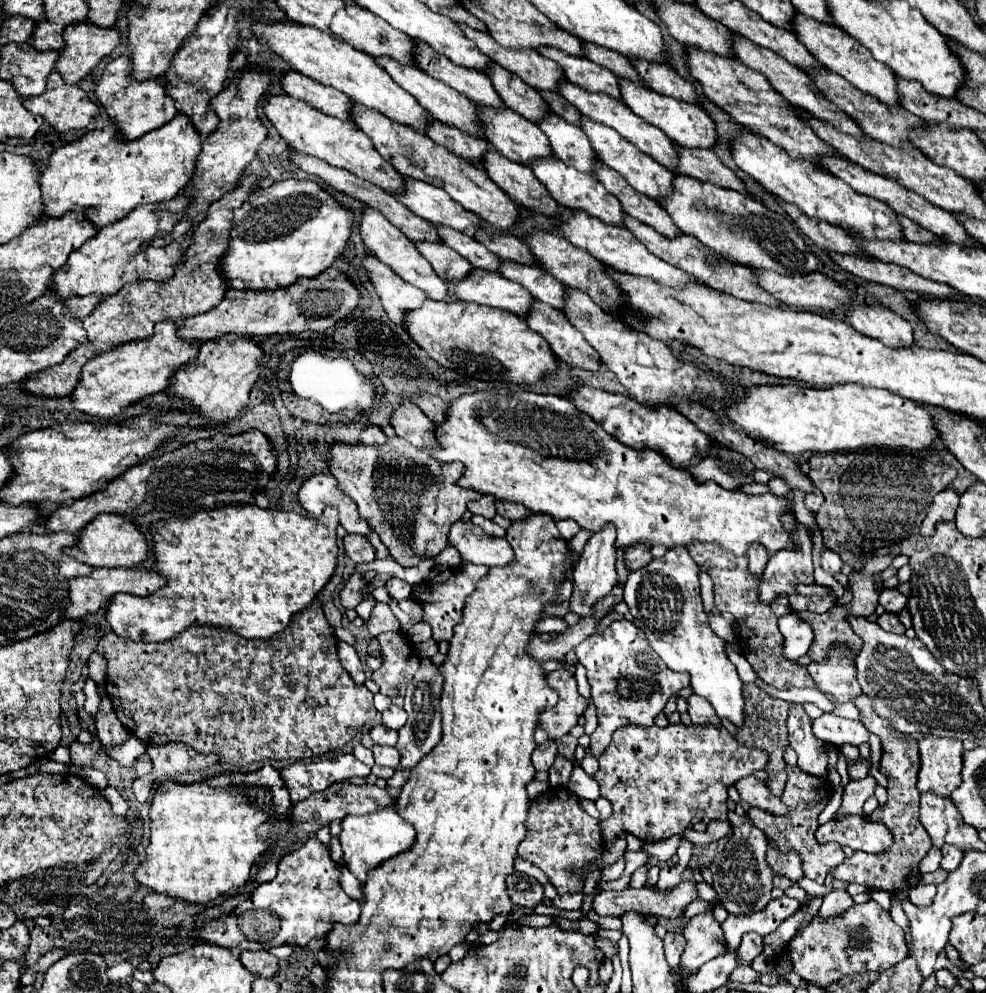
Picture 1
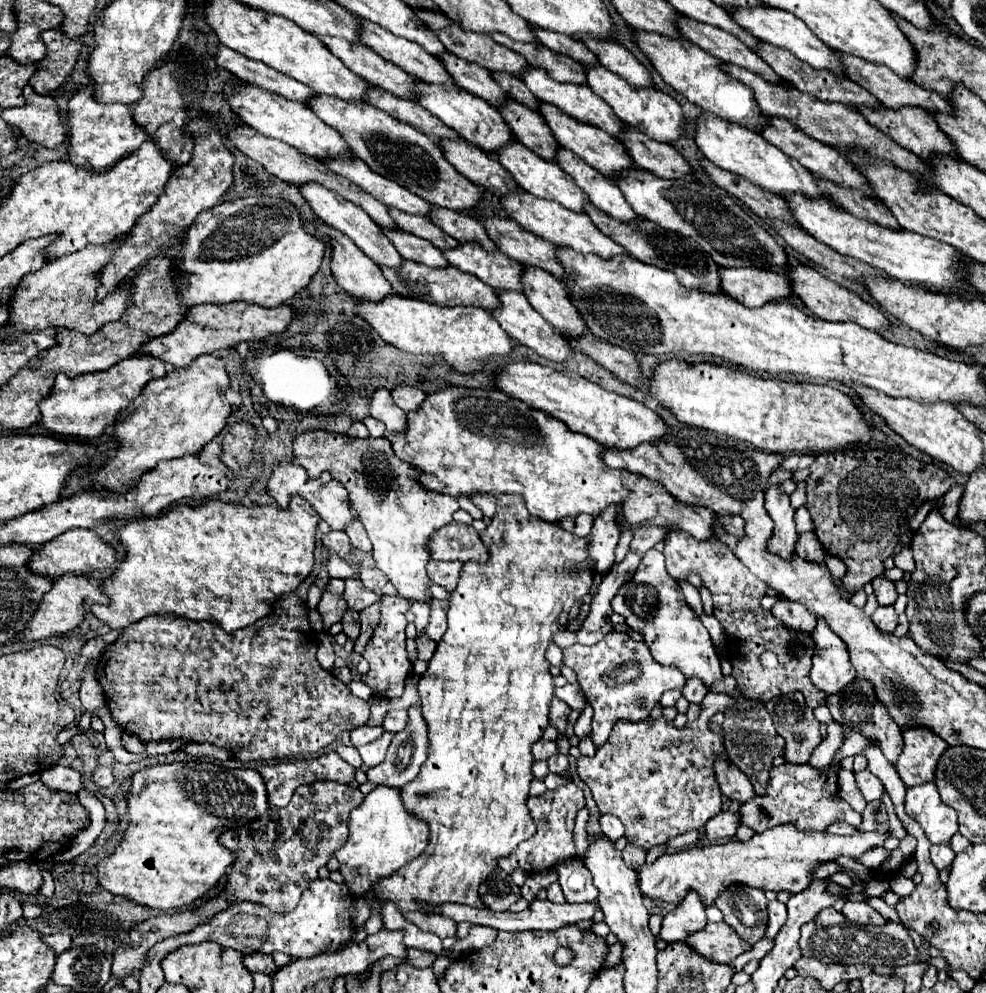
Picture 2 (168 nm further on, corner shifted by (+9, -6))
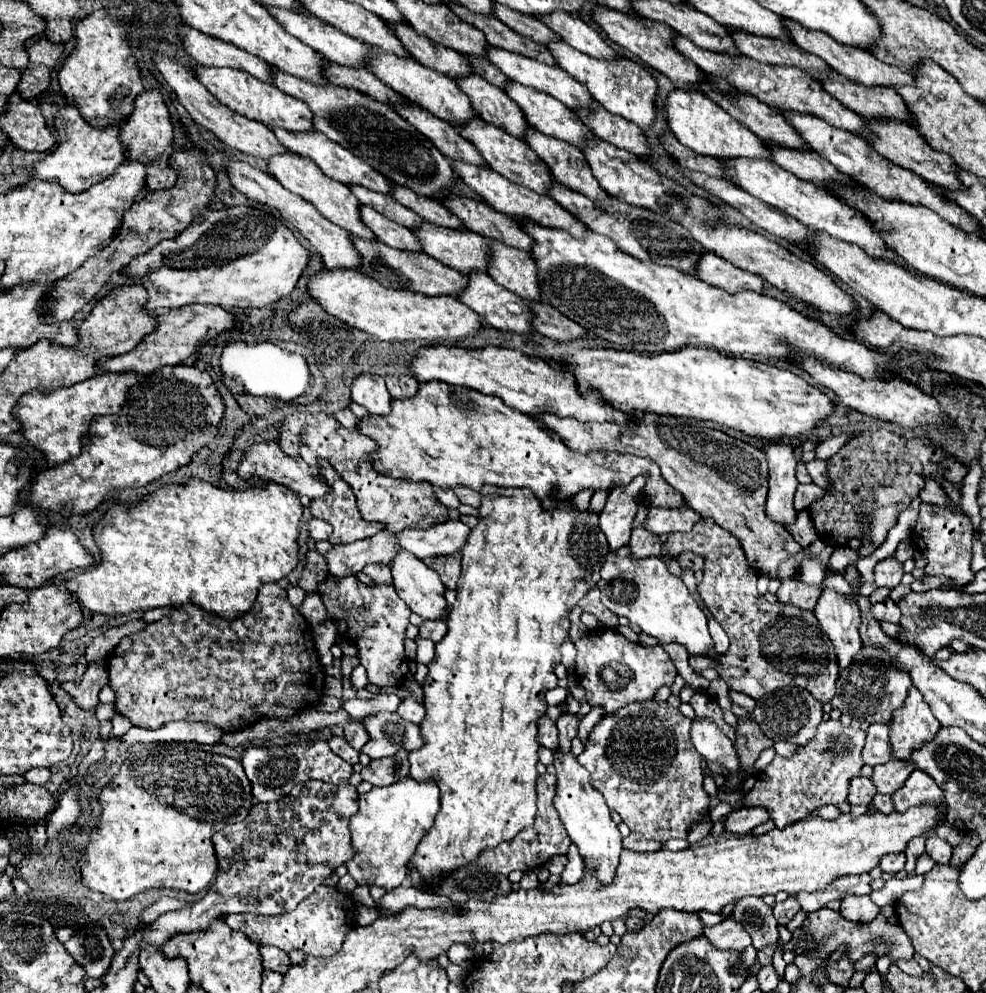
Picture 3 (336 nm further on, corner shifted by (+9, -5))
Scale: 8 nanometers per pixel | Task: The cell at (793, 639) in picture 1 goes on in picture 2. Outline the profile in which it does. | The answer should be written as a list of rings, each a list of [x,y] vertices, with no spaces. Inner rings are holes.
[[[778,600],[772,606],[772,614],[782,622],[784,628],[794,632],[808,634],[816,628],[816,616],[808,608],[802,608],[802,604],[794,604],[790,600]]]

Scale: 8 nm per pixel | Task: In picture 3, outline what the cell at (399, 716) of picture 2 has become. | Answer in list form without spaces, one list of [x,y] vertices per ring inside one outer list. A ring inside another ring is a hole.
[[[404,699],[398,707],[398,715],[402,715],[402,719],[406,719],[410,723],[420,723],[426,715],[426,709],[422,703],[418,703],[414,699]]]

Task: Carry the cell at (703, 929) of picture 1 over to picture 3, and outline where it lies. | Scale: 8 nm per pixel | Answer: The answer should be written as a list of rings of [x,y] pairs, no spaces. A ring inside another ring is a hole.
[[[726,919],[714,927],[706,927],[704,937],[708,937],[710,943],[714,943],[714,947],[718,949],[744,951],[748,945],[752,945],[752,939],[744,925],[734,919]]]

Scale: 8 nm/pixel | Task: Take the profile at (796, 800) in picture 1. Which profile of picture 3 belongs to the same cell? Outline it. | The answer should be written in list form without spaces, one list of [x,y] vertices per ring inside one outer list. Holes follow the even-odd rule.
[[[826,719],[818,725],[814,739],[790,757],[776,755],[774,761],[756,777],[756,785],[744,797],[746,807],[766,807],[778,829],[784,829],[822,805],[838,805],[846,801],[850,779],[860,775],[864,767],[862,747],[866,733],[862,729],[844,727],[840,721]]]

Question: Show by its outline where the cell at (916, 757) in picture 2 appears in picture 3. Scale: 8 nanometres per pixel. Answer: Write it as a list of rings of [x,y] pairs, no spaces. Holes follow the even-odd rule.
[[[916,687],[908,689],[908,697],[900,709],[892,713],[890,721],[890,745],[892,757],[910,761],[914,749],[934,739],[940,729],[940,721],[932,715],[928,703]]]

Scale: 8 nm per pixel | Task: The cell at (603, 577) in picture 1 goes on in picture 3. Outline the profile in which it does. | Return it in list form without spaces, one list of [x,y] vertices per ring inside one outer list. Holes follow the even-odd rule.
[[[640,475],[638,479],[632,479],[628,485],[620,485],[610,491],[606,507],[600,513],[600,529],[606,535],[610,549],[618,549],[628,543],[632,521],[642,501],[644,483],[646,479]]]

